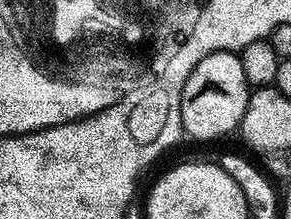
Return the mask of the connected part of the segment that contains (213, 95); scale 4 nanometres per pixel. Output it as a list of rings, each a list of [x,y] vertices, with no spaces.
[[[218,52],[209,54],[209,58],[201,58],[193,74],[189,74],[189,82],[185,82],[185,90],[181,94],[184,133],[195,140],[219,140],[230,132],[234,133],[243,120],[248,95],[245,70],[241,70],[236,53]]]

